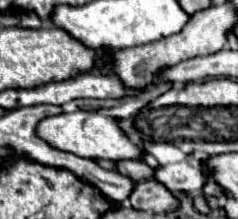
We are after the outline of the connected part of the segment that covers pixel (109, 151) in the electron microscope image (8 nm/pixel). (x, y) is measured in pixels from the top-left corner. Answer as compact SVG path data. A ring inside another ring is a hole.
M73 111L73 113L61 113L53 117L45 117L37 123L35 133L39 139L47 141L53 149L63 149L65 153L75 153L77 157L87 159L137 159L141 149L135 145L117 125L113 117L105 117L93 111Z

